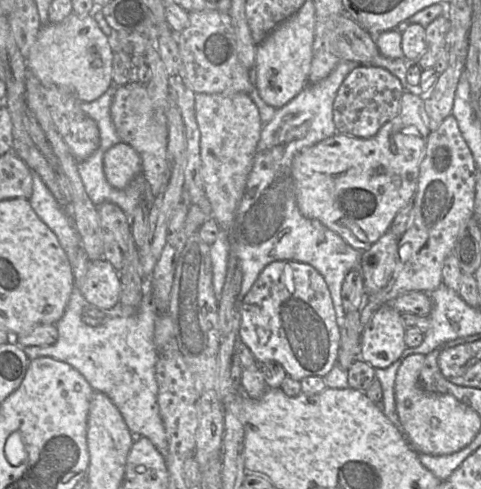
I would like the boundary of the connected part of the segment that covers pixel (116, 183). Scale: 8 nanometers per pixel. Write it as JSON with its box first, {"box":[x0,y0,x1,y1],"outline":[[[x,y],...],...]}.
{"box":[103,141,142,190],"outline":[[[121,141],[105,152],[103,169],[108,183],[120,190],[126,188],[138,174],[142,174],[142,160],[132,146]]]}

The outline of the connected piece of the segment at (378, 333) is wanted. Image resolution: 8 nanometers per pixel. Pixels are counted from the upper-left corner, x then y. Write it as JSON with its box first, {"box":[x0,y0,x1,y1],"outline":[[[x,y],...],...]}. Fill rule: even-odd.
{"box":[360,304,407,369],"outline":[[[384,304],[364,327],[360,359],[375,369],[389,367],[407,348],[406,330],[401,313]]]}

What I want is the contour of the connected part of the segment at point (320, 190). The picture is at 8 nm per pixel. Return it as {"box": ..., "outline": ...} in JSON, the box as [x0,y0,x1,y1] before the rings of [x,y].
{"box":[292,91,430,252],"outline":[[[404,91],[398,114],[384,124],[375,136],[358,138],[336,133],[318,144],[303,149],[292,163],[297,205],[301,214],[306,218],[319,220],[353,248],[362,252],[367,251],[390,229],[397,212],[413,202],[418,188],[420,162],[430,132],[424,115],[424,98],[413,92]]]}

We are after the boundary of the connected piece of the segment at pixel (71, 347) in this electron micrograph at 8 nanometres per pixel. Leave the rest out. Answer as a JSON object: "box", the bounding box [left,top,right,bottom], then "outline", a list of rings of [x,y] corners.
{"box":[22,285,168,458],"outline":[[[150,285],[145,286],[134,314],[104,318],[99,326],[90,326],[82,321],[86,303],[79,288],[74,286],[65,312],[55,324],[57,341],[49,346],[25,346],[22,350],[30,361],[38,357],[51,357],[78,370],[95,391],[105,393],[111,399],[130,432],[134,436],[148,438],[166,458],[168,441],[157,402],[156,362],[159,352],[154,343],[155,321],[159,314],[153,304]]]}

